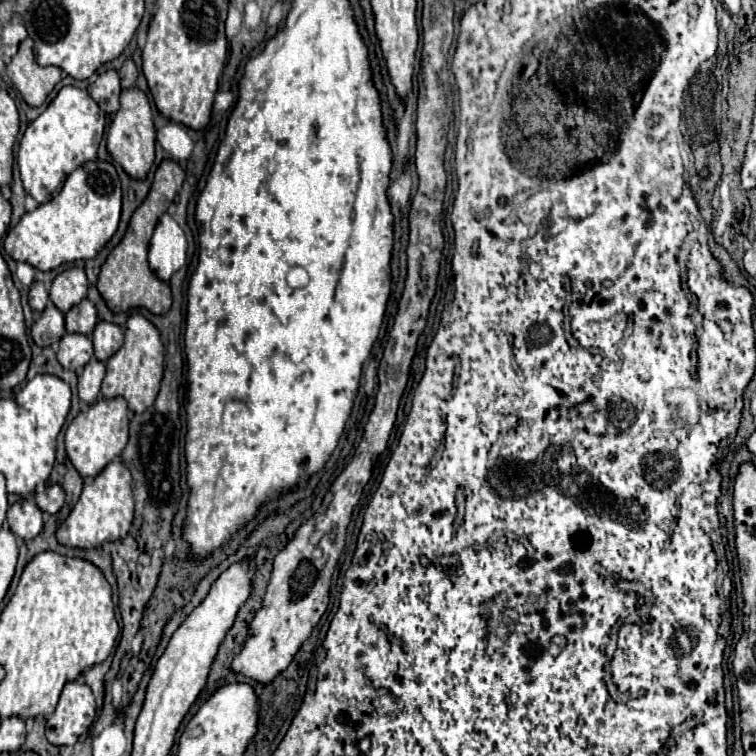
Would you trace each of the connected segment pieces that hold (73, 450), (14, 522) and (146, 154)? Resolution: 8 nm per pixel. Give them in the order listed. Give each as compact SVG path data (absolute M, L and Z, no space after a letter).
M99 398L93 406L83 408L79 416L67 426L65 450L71 464L83 478L95 478L109 462L113 462L123 452L127 440L129 440L127 402L123 398L113 398L113 400Z
M25 498L7 510L7 524L17 538L33 540L43 528L43 512L31 498Z
M129 88L121 92L121 108L115 114L107 132L107 150L131 178L143 180L147 176L155 160L155 126L149 100L141 90Z

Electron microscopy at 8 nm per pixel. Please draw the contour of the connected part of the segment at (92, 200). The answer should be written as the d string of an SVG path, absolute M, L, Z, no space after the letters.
M93 160L69 174L59 196L41 204L35 212L25 212L19 224L7 232L3 248L15 262L27 262L43 272L75 260L89 260L117 232L121 212L122 190L117 170L111 162Z

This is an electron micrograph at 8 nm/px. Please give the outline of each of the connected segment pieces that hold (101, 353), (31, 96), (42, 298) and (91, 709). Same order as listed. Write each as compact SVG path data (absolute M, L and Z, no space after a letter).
M99 322L93 330L91 340L95 346L95 358L107 362L123 346L123 332L117 324Z
M25 38L19 44L19 52L7 66L7 76L29 106L41 106L61 80L61 70L57 66L39 66L33 52L33 40Z
M35 282L31 286L31 290L29 290L29 306L33 310L37 310L37 312L43 312L45 306L47 306L47 302L49 302L49 294L47 294L43 282Z
M69 682L55 712L47 718L47 740L55 746L73 746L95 720L95 698L87 684Z

